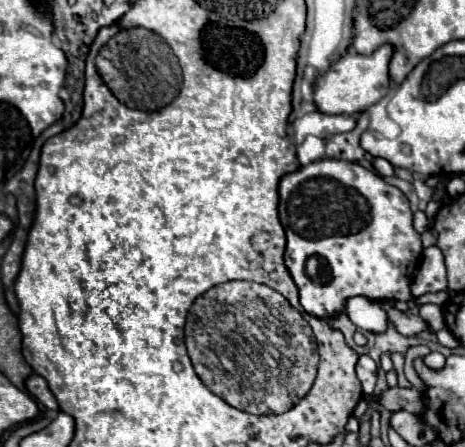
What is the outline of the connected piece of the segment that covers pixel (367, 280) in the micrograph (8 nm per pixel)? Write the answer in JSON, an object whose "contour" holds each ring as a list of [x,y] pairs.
{"contour":[[[318,160],[318,162],[312,162],[308,166],[302,166],[300,170],[292,172],[292,174],[286,174],[282,180],[280,180],[280,186],[278,186],[278,194],[280,194],[280,222],[286,230],[286,254],[284,254],[284,260],[286,260],[286,268],[290,272],[290,276],[294,278],[298,290],[300,290],[300,304],[302,308],[310,314],[310,316],[318,316],[318,318],[324,318],[324,320],[330,320],[330,318],[336,318],[338,314],[342,314],[346,310],[346,300],[352,298],[352,296],[364,296],[364,298],[370,298],[370,300],[414,300],[418,304],[428,304],[428,302],[434,302],[434,304],[444,304],[446,298],[422,298],[422,302],[418,298],[414,298],[414,294],[410,292],[410,282],[412,282],[412,276],[418,268],[418,258],[422,254],[422,242],[420,242],[420,234],[412,228],[412,210],[410,210],[410,204],[408,204],[408,198],[404,196],[404,192],[392,184],[386,184],[382,176],[378,176],[374,170],[368,170],[360,164],[354,164],[354,162],[348,162],[348,160]]]}

